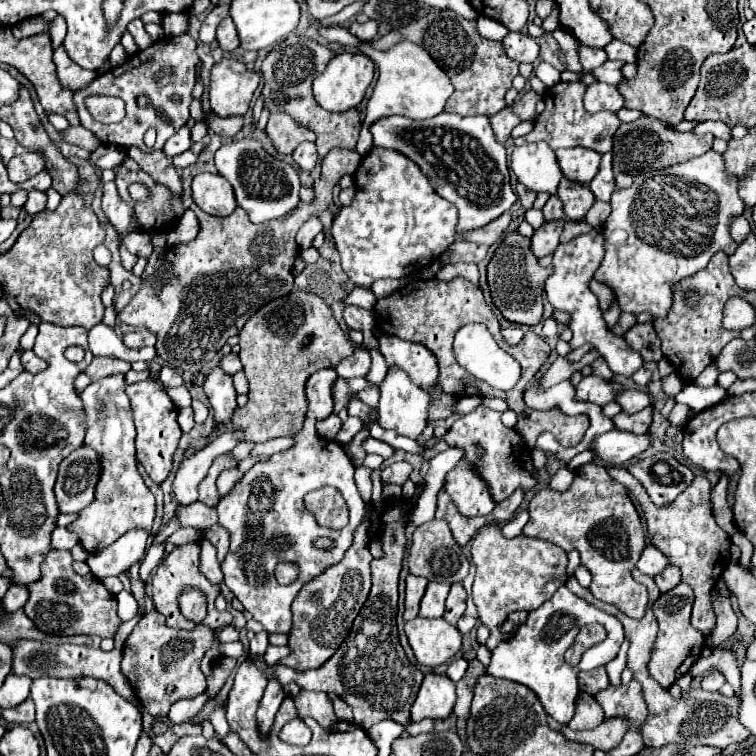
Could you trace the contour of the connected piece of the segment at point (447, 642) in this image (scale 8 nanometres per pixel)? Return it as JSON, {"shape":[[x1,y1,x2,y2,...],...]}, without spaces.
{"shape":[[416,617,406,623,406,635,418,663,438,667,454,657,462,647,462,635,444,619]]}

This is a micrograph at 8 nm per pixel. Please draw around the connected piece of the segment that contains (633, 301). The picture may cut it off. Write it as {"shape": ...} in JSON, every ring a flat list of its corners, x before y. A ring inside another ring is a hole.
{"shape":[[714,151,666,169,636,175,632,187,614,189,610,205,612,213,602,229,606,239,604,241,606,253,598,271,594,273,594,279,606,283,614,291,622,312,634,315,650,313,654,319,666,317,672,307,672,289,678,281,704,269,716,251,732,255,734,249,738,247,738,243,734,243,734,239,730,237,732,219,742,215,744,211,744,201,738,197,738,177,730,175,724,169,722,155],[620,245,634,245,636,247,634,255,622,261,618,257]]}

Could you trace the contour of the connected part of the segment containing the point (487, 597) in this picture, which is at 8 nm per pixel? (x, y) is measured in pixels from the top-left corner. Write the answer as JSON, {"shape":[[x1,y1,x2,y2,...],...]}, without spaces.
{"shape":[[488,525,476,537,472,545,472,559,476,565,476,579,472,587,472,597,478,607,480,621,490,629,486,647,492,651,503,640,501,626,512,611,532,611,548,601,558,587,568,579,566,565,568,557,556,545,542,539,532,539,518,535,514,539,504,539,500,527]]}

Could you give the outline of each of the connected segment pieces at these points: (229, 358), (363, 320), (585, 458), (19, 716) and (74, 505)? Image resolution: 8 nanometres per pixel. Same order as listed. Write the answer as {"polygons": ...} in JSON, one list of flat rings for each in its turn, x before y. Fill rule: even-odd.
{"polygons":[[[228,353,228,355,224,355,224,357,220,359,220,369,222,369,226,375,234,375,234,373,238,373,238,371,242,369,242,363,240,363,240,359,238,359,234,353]],[[348,305,344,309,346,325,353,330,362,331,363,345,379,350,378,340,372,333,374,331,374,319,372,317,374,317,372,311,366,311,366,309,360,309,360,307,354,307,354,305]],[[587,450,584,451,578,455,576,455,569,463,568,463,568,468,571,470,576,470,578,467,592,462,595,459,596,455,592,453,592,451]],[[28,697,24,703,20,703,18,707,12,707,12,709,4,709,2,717,8,721,8,723,14,723,14,725,26,725,30,721,34,721,34,703,32,699]],[[80,447,72,451,58,469,54,495,60,513,78,513,94,499,94,481,98,481,100,465,94,449]]]}

